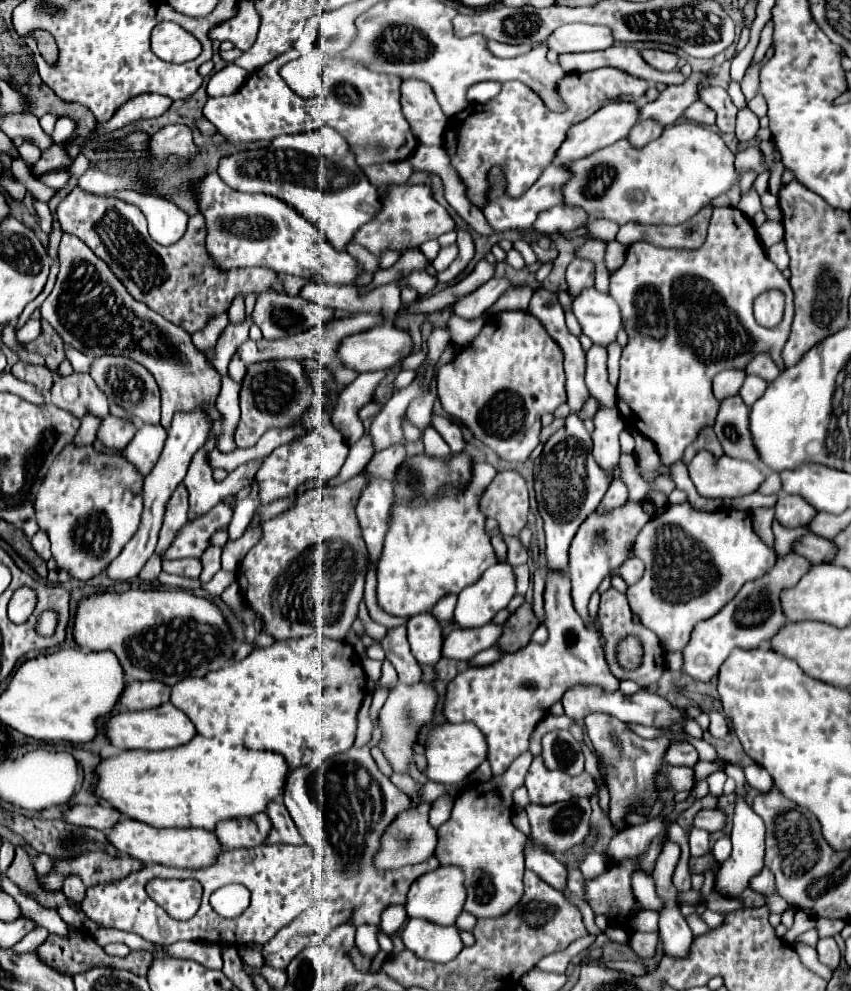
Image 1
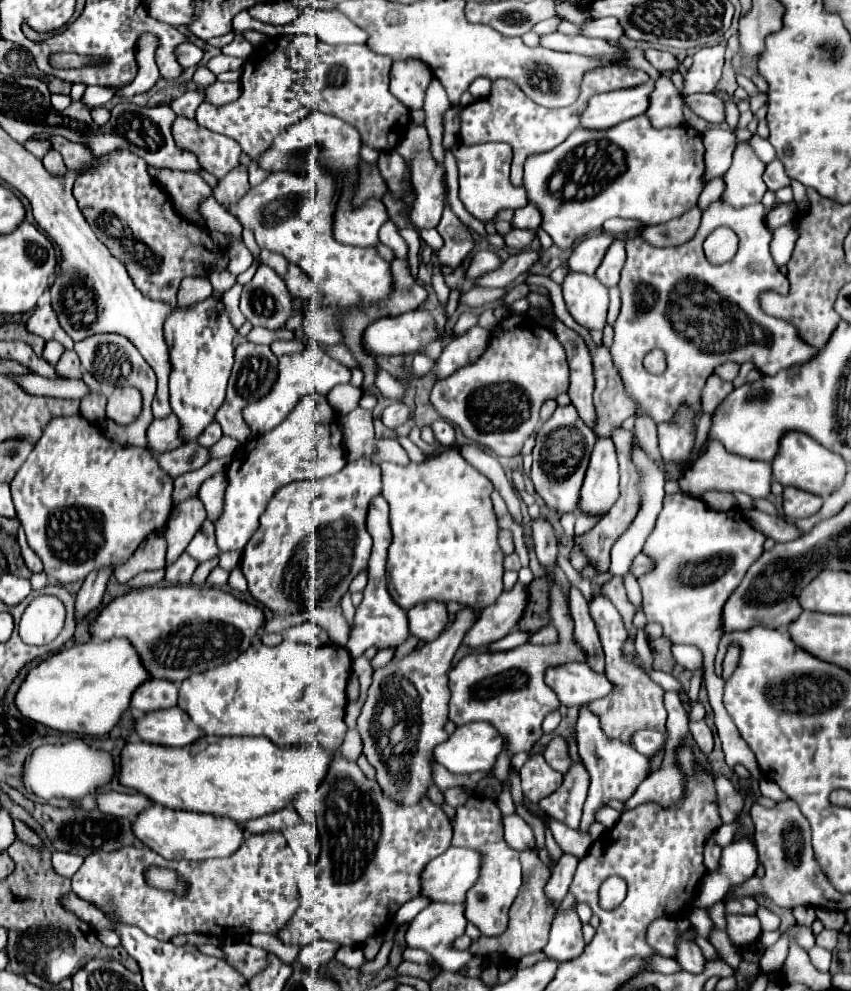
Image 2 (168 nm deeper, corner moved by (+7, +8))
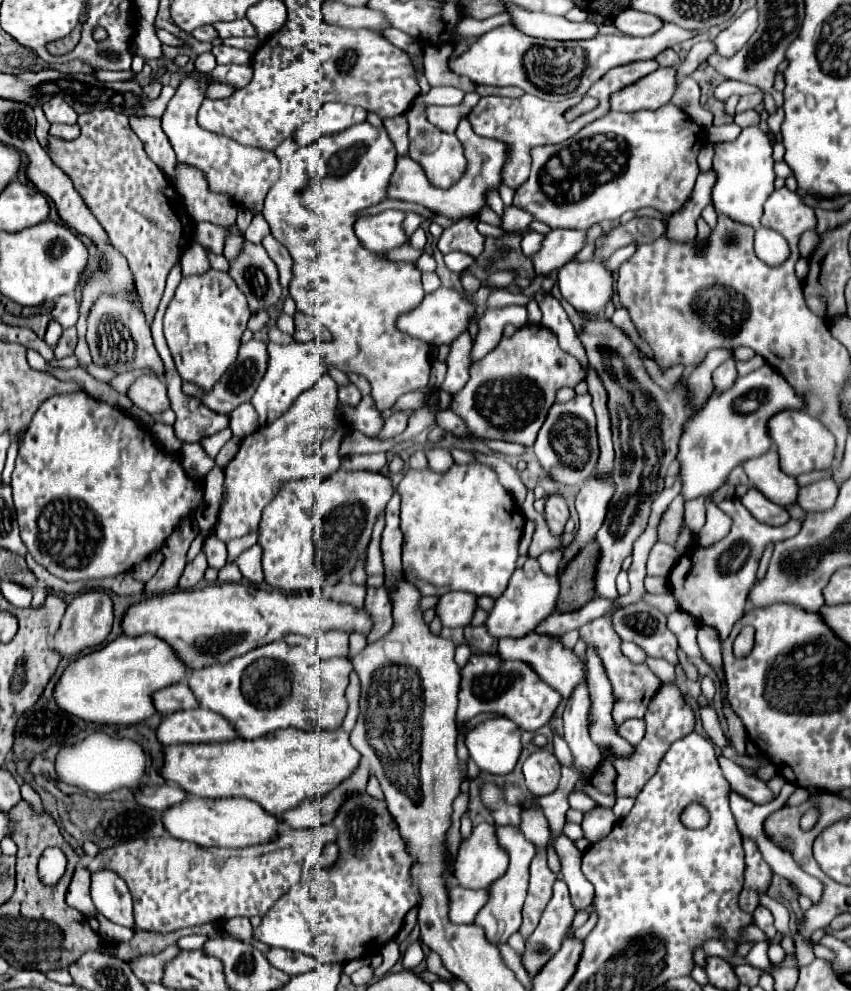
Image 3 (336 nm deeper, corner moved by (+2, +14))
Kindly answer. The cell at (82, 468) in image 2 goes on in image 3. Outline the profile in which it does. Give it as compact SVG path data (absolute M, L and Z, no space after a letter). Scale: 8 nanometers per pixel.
M85 392L59 394L39 406L19 444L11 488L25 546L35 562L67 582L131 570L147 554L159 550L179 520L195 512L203 500L203 488L183 472L177 456L161 452L151 434L131 416Z

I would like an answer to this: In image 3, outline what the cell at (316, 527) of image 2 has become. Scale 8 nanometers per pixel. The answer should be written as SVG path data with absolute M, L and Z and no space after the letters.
M339 470L329 478L303 478L285 482L275 500L263 510L259 524L259 546L263 548L263 574L265 584L279 588L287 594L301 590L315 590L335 586L345 574L359 566L359 556L367 550L377 516L393 496L393 484L381 472L369 470Z

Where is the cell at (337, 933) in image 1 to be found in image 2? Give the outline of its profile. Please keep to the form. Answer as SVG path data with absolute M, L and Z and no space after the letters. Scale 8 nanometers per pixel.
M322 940L322 942L316 942L316 944L304 946L294 962L316 972L316 970L320 970L324 964L328 964L334 958L336 950L338 950L336 942L324 942Z

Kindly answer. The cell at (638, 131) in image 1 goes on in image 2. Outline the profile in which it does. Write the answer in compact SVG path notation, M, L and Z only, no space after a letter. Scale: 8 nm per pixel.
M660 76L656 80L656 88L652 92L646 116L652 120L656 128L682 126L684 124L682 108L684 108L684 98L680 96L680 90L676 90L676 86L668 76Z

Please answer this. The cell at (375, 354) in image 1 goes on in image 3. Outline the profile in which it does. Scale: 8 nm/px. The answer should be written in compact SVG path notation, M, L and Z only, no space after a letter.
M439 288L427 294L417 308L401 314L395 324L399 332L409 334L411 338L419 338L427 344L443 346L443 344L451 344L451 340L455 340L455 336L459 336L461 330L467 330L467 324L469 324L469 318L473 318L473 312L475 312L473 304L469 304L457 290Z

